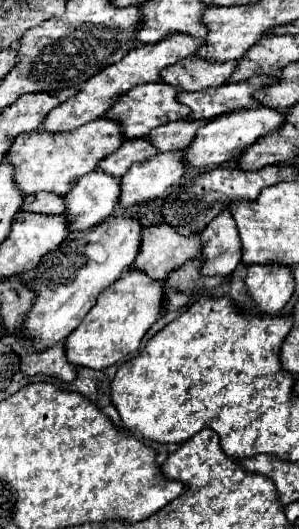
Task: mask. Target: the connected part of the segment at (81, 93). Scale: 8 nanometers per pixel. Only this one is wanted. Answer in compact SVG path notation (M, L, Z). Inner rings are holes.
M171 35L171 37L163 39L163 43L157 43L157 45L139 45L135 49L131 49L121 61L117 61L111 67L99 71L99 75L91 77L85 85L81 85L81 89L73 97L69 97L65 103L61 103L59 107L55 107L55 111L51 111L47 115L47 119L37 127L37 131L63 133L63 131L73 131L79 125L89 123L93 119L99 119L111 107L111 103L117 97L121 97L123 93L127 93L135 85L159 81L159 73L165 67L175 65L179 59L185 59L185 57L195 55L195 49L201 43L203 43L201 39L195 39L191 35Z

